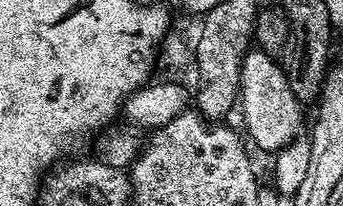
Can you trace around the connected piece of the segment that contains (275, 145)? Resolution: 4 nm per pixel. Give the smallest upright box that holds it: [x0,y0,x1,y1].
[239,48,303,152]

